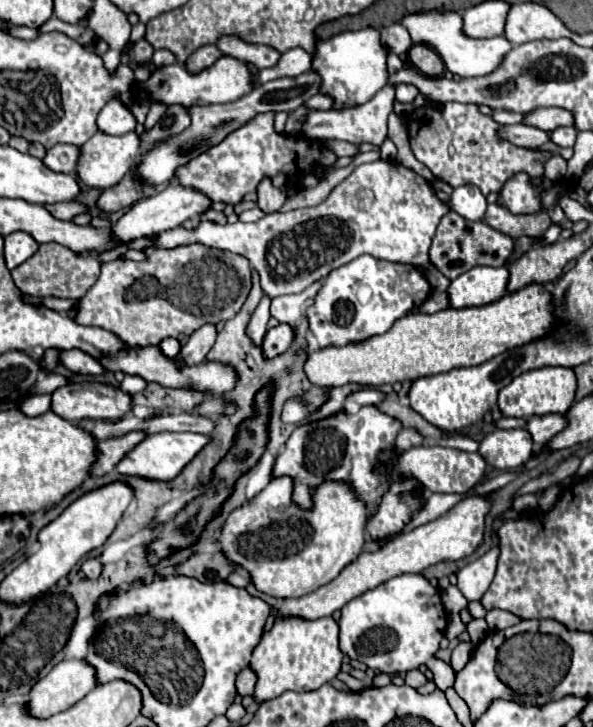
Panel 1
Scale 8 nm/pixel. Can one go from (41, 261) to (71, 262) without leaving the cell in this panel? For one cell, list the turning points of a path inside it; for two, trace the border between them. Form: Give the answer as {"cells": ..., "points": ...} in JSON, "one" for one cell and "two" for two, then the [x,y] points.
{"cells":"one","points":[[57,255]]}

